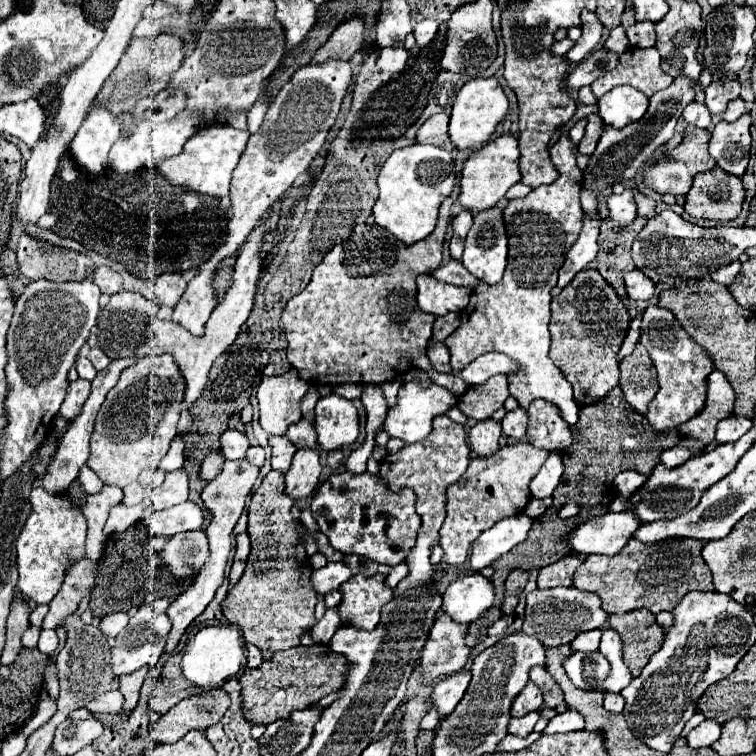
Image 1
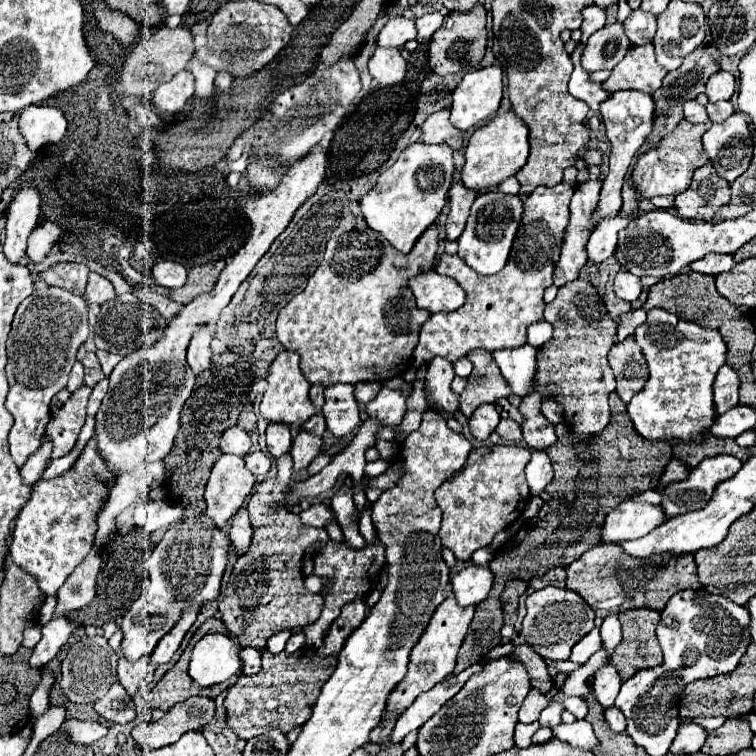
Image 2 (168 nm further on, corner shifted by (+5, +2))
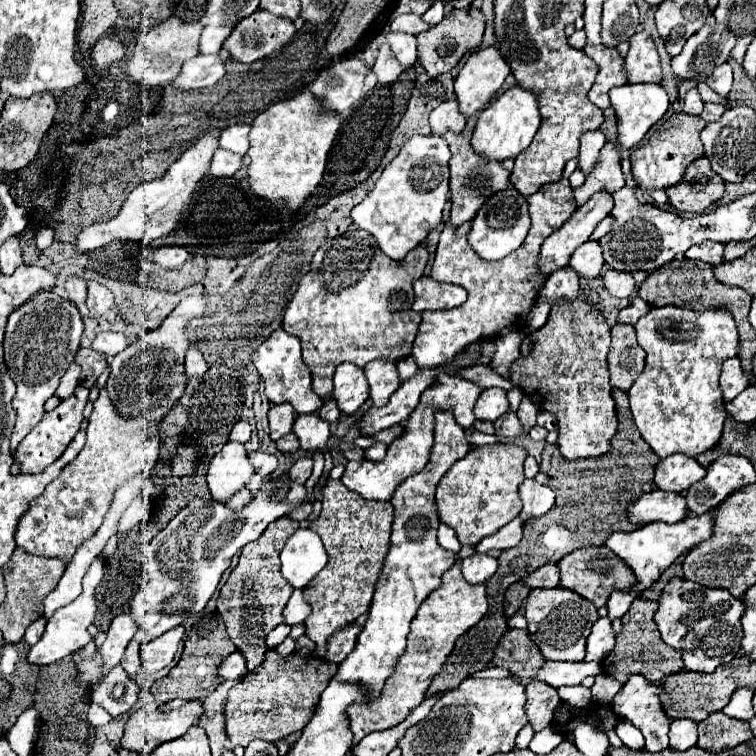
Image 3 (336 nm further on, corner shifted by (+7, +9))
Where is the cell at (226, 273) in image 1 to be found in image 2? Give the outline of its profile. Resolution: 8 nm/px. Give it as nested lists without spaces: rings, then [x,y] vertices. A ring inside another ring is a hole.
[[[213,261],[213,263],[205,263],[205,265],[199,265],[199,267],[193,267],[189,271],[187,283],[179,291],[173,291],[171,297],[177,303],[187,305],[195,297],[199,297],[201,293],[209,293],[215,287],[215,283],[219,279],[219,273],[223,271],[225,265],[227,265],[225,261]]]

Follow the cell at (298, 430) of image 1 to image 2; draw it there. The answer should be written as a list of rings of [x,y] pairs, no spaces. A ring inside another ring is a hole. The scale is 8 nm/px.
[[[321,413],[313,415],[307,423],[301,425],[299,431],[309,431],[311,435],[323,435],[323,431],[325,431],[325,419],[323,419],[323,415]]]

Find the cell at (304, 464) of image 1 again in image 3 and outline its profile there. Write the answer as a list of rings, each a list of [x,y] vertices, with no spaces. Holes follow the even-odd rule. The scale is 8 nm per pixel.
[[[317,412],[299,414],[293,424],[293,432],[297,434],[303,450],[323,450],[329,440],[329,422],[323,420]]]

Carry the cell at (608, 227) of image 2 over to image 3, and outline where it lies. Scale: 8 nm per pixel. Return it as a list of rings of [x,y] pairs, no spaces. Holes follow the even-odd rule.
[[[587,240],[585,244],[581,244],[571,260],[569,260],[569,268],[575,270],[581,278],[597,278],[603,270],[603,256],[601,256],[601,246],[599,242],[591,242]]]

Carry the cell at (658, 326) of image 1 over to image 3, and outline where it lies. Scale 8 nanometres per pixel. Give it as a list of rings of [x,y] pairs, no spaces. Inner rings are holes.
[[[661,306],[661,308],[651,308],[645,316],[641,316],[639,322],[635,324],[635,330],[639,346],[647,352],[647,360],[645,360],[645,370],[639,374],[639,378],[627,392],[633,420],[645,442],[653,448],[653,452],[659,458],[667,458],[675,452],[697,458],[699,454],[717,446],[723,432],[723,422],[727,418],[727,412],[719,390],[719,374],[721,374],[721,364],[727,358],[735,358],[739,352],[737,324],[731,312],[723,308],[693,312],[693,310],[681,310],[677,306]]]

